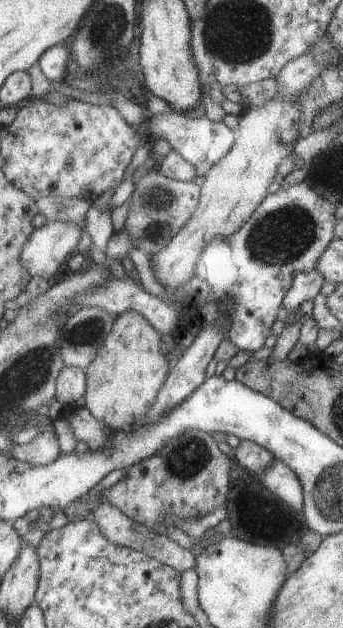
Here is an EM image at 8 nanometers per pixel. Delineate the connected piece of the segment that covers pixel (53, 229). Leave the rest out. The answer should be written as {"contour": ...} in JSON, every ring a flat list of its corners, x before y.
{"contour":[[46,221,32,230,22,246,20,262,30,276,51,281,64,260,76,250,82,228,72,222]]}

